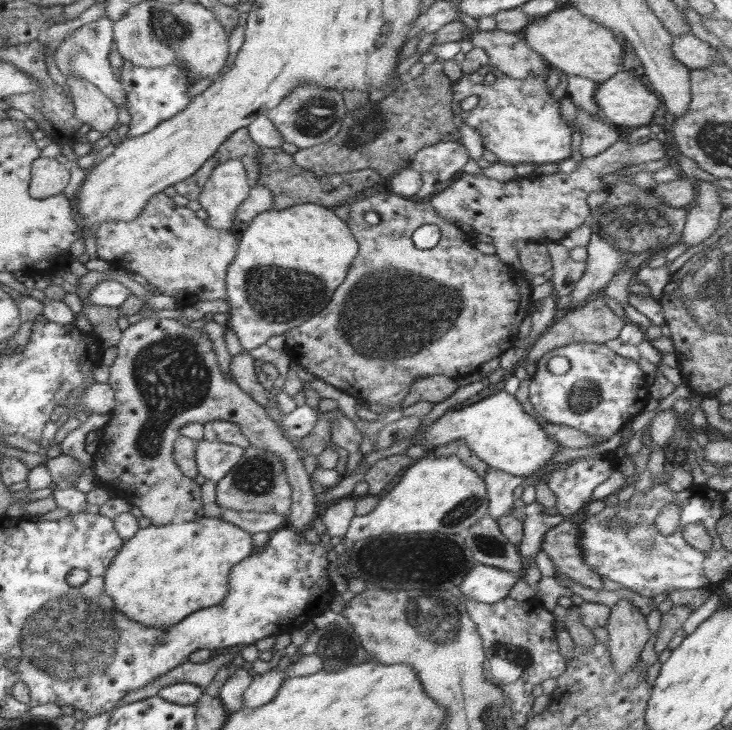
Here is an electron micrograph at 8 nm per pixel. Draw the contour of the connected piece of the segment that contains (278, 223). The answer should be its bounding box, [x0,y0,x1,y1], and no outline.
[225,203,359,352]

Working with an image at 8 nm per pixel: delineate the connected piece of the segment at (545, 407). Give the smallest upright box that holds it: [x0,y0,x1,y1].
[529,343,651,443]

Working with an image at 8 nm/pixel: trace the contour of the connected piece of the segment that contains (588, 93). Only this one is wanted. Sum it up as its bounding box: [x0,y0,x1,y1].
[566,75,613,126]

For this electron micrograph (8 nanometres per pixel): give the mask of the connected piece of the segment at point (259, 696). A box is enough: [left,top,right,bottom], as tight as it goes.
[244,668,287,708]

